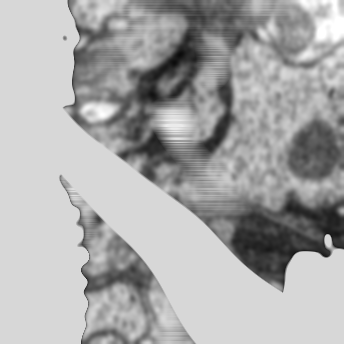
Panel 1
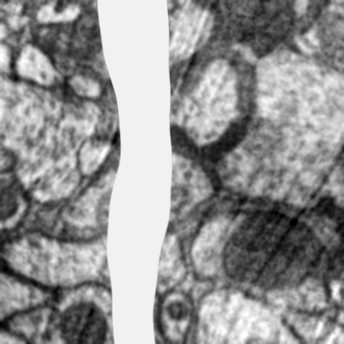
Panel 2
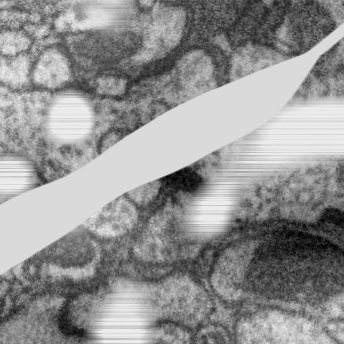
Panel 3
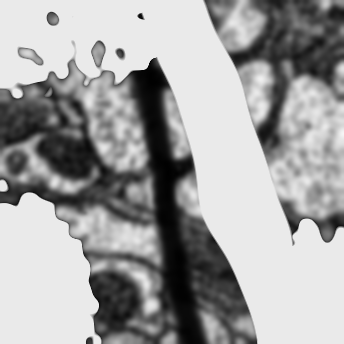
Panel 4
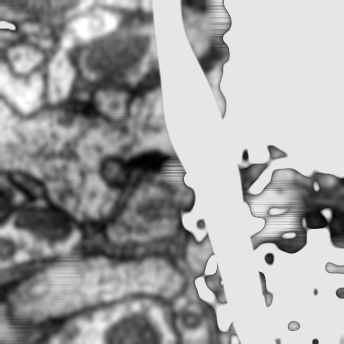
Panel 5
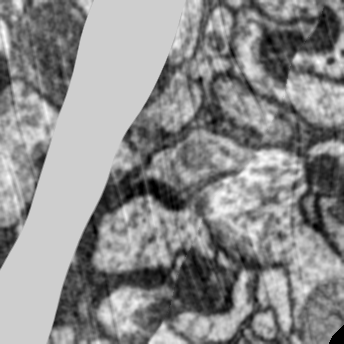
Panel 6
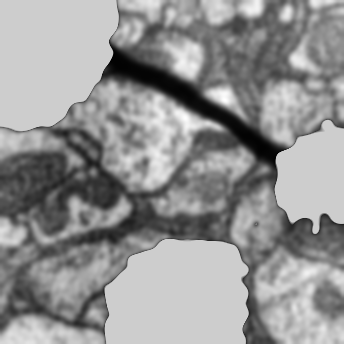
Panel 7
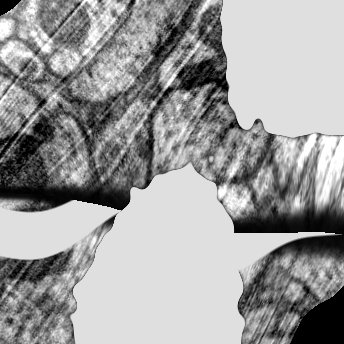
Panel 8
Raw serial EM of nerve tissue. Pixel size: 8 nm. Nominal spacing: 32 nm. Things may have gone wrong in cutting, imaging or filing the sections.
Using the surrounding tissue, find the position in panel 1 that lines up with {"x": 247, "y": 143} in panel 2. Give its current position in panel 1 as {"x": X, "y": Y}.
{"x": 231, "y": 139}

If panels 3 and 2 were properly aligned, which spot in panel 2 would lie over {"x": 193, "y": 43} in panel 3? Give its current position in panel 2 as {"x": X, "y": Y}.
{"x": 217, "y": 50}

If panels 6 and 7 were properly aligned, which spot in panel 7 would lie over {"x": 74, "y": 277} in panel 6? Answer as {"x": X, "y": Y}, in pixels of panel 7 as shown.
{"x": 238, "y": 67}

